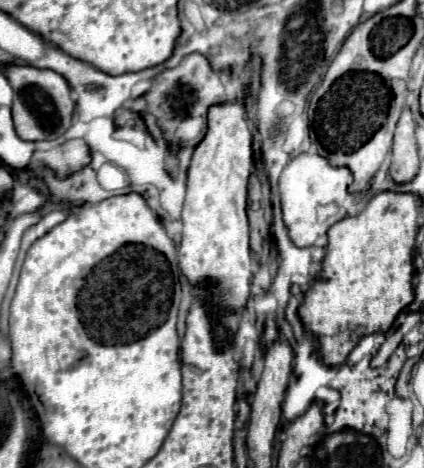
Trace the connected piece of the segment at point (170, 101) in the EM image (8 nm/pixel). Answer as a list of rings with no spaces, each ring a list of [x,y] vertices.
[[[188,54],[170,70],[162,70],[156,82],[144,94],[146,110],[156,118],[156,124],[168,144],[168,148],[196,148],[206,132],[206,114],[214,104],[240,100],[246,92],[246,84],[232,78],[228,72],[216,72],[210,68],[206,56]]]

